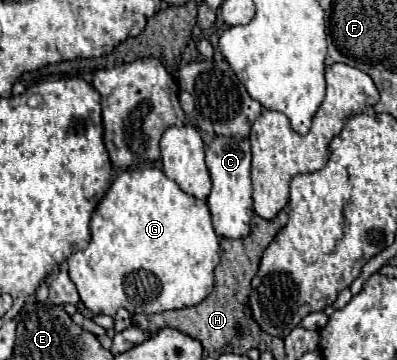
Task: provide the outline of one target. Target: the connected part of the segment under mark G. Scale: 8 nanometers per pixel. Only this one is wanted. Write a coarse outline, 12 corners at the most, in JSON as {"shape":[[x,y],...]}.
{"shape":[[127,169],[69,277],[95,315],[203,301],[209,205]]}

